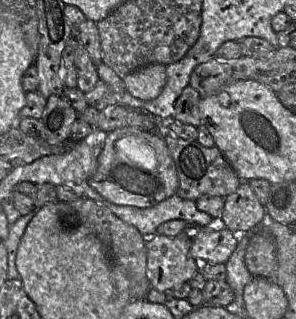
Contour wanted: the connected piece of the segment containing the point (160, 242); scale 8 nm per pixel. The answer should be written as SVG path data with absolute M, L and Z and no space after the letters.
M188 226L185 231L179 233L176 236L164 236L154 235L146 238L146 249L147 249L147 272L153 289L164 292L170 291L176 287L179 287L183 283L188 282L193 275L199 270L199 265L195 258L190 254L190 248L192 245L192 234L188 231Z

